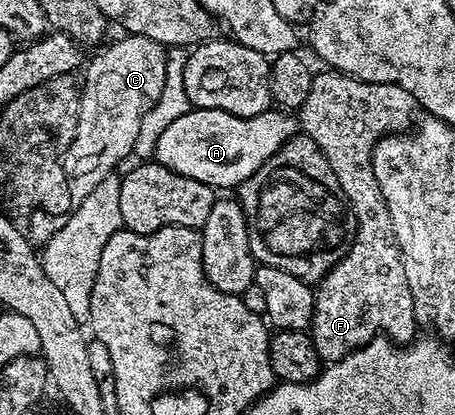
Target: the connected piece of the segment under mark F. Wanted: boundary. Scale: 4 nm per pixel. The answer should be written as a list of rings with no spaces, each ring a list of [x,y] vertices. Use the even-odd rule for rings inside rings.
[[[324,69],[321,75],[320,72],[313,74],[312,84],[310,85],[310,97],[306,97],[306,101],[299,109],[298,123],[302,128],[303,134],[308,135],[318,145],[318,149],[322,149],[326,161],[330,161],[330,169],[334,169],[334,177],[338,177],[338,185],[344,190],[344,195],[348,198],[348,203],[352,207],[352,212],[356,218],[356,239],[352,243],[352,250],[346,253],[344,260],[333,271],[329,271],[315,288],[316,308],[314,309],[310,334],[314,341],[314,349],[318,349],[318,357],[325,364],[340,362],[350,352],[371,343],[379,335],[387,337],[392,342],[401,345],[407,345],[417,338],[418,332],[416,332],[416,327],[418,328],[418,321],[414,317],[414,301],[410,297],[410,285],[406,281],[406,269],[404,268],[404,262],[402,261],[400,250],[394,237],[394,229],[390,221],[390,209],[386,209],[386,201],[382,197],[382,189],[378,189],[378,181],[374,177],[374,169],[372,168],[372,151],[375,149],[377,141],[384,138],[385,135],[399,135],[409,130],[414,123],[412,114],[415,111],[418,111],[416,99],[410,93],[406,93],[406,89],[402,89],[398,85],[390,85],[389,83],[367,83],[361,79],[355,79],[349,75],[343,75],[340,71],[331,69]]]

